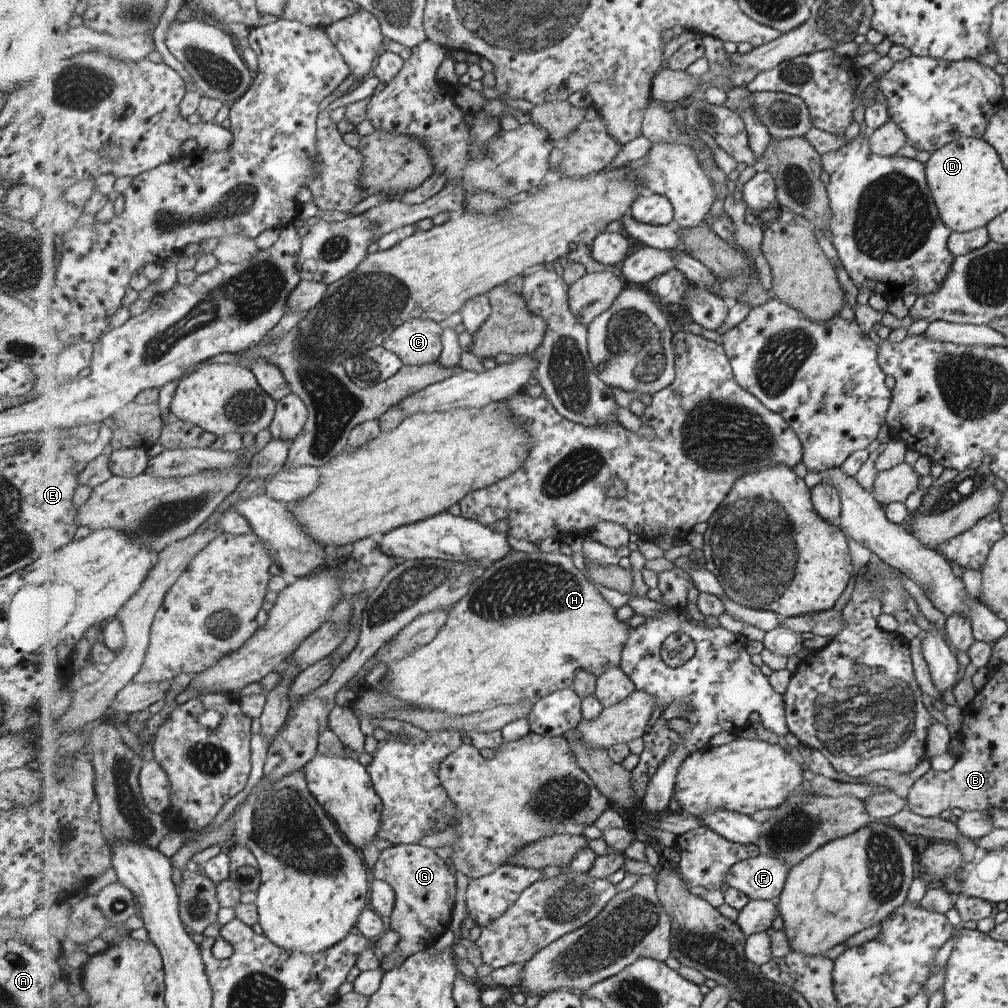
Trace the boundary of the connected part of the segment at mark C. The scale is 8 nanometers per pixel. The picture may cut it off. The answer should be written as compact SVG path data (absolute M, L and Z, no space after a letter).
M413 319L396 328L385 340L384 347L397 354L404 365L431 364L442 357L444 328L435 320Z

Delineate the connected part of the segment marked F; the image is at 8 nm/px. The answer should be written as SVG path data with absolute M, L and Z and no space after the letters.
M760 854L735 864L723 882L747 894L751 901L779 900L789 872L789 864L782 858Z

